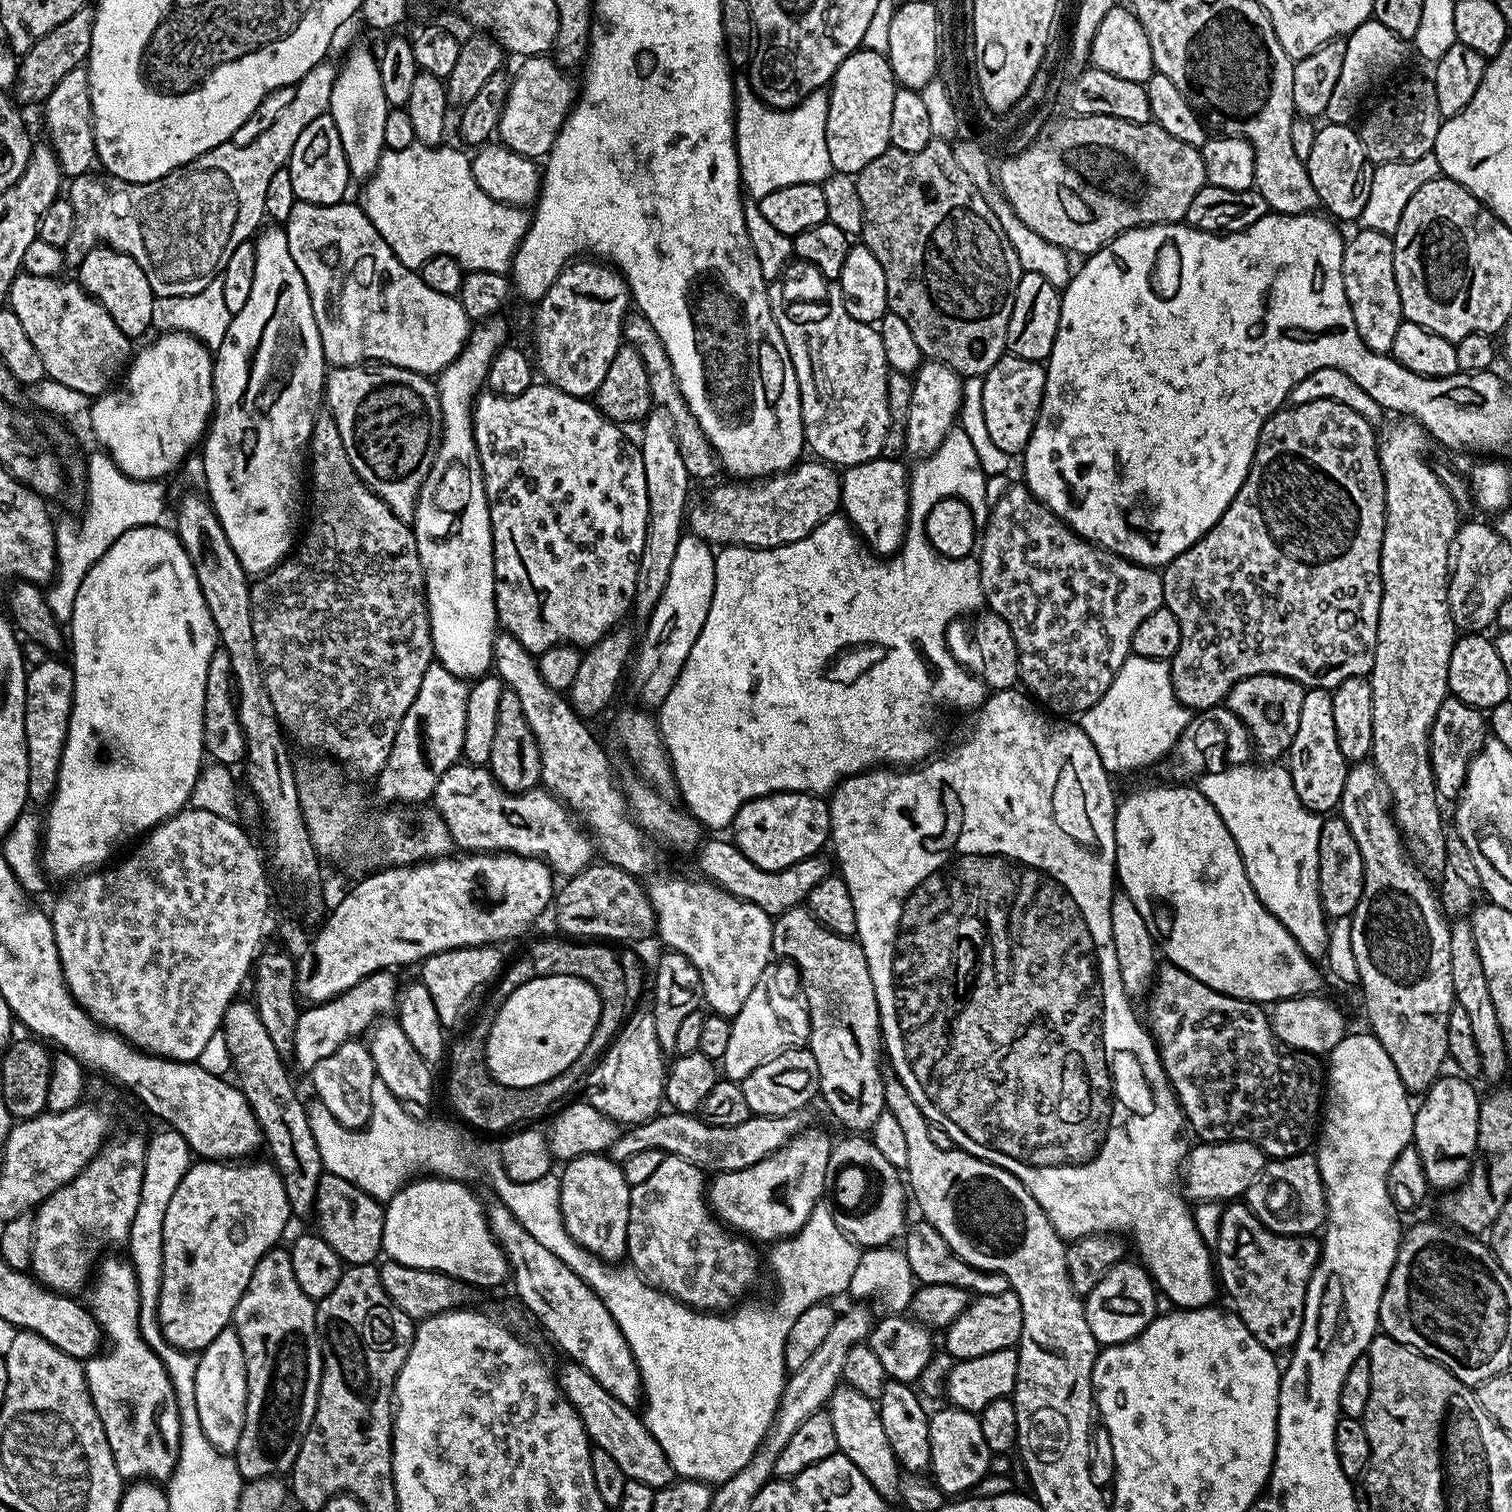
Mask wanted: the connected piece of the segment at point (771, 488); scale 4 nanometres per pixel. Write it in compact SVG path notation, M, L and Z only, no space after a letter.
M815 458L805 459L775 476L747 482L720 484L704 504L693 503L686 516L686 528L712 546L743 544L745 548L777 548L806 538L841 507L842 476L833 465Z

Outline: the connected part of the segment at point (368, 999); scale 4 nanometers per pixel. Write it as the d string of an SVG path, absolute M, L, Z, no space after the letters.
M388 970L376 972L350 986L350 990L340 996L327 1000L325 1004L314 1004L301 1011L291 1055L296 1056L296 1064L304 1074L311 1073L314 1065L322 1058L330 1058L330 1054L334 1054L334 1050L338 1050L338 1046L347 1040L363 1037L377 1023L378 1018L387 1017L397 1007L398 986L396 988L396 980L392 976L395 975Z

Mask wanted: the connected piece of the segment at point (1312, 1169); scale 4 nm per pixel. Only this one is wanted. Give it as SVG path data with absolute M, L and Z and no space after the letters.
M1306 1151L1296 1156L1269 1159L1260 1171L1259 1178L1248 1187L1246 1203L1271 1232L1306 1237L1319 1233L1326 1224L1328 1199L1315 1155Z

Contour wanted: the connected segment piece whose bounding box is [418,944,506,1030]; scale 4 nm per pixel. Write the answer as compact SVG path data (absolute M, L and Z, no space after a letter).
M484 944L481 948L451 948L429 956L419 965L419 979L430 992L430 997L434 1000L434 1009L438 1012L441 1026L445 1030L458 1027L463 1022L472 999L480 991L483 993L501 975L506 959L504 960L500 951L499 947L490 944Z

